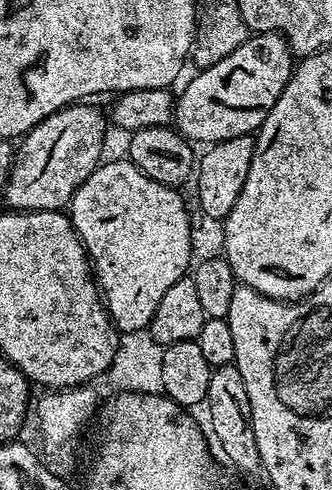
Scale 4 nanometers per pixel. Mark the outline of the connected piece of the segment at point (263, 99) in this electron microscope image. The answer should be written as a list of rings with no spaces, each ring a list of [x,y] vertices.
[[[253,33],[225,59],[219,60],[212,67],[193,73],[193,78],[185,84],[184,91],[178,94],[174,102],[175,129],[193,144],[211,144],[243,134],[255,135],[266,120],[270,108],[274,108],[278,96],[282,96],[286,84],[292,79],[293,69],[294,55],[288,46],[287,38],[280,34]]]

